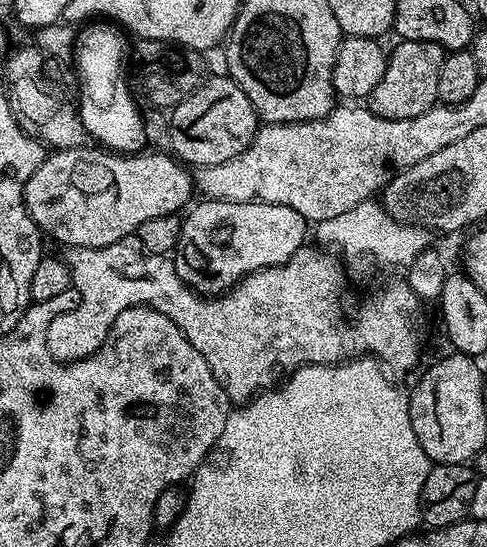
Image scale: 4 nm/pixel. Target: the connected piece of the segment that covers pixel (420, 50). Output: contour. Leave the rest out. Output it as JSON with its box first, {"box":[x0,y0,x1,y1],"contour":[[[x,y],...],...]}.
{"box":[369,40,445,120],"contour":[[[399,40],[396,43],[395,47],[390,47],[381,84],[369,95],[369,109],[379,118],[409,120],[421,116],[421,112],[429,112],[439,102],[437,76],[441,73],[445,51],[432,42]]]}

